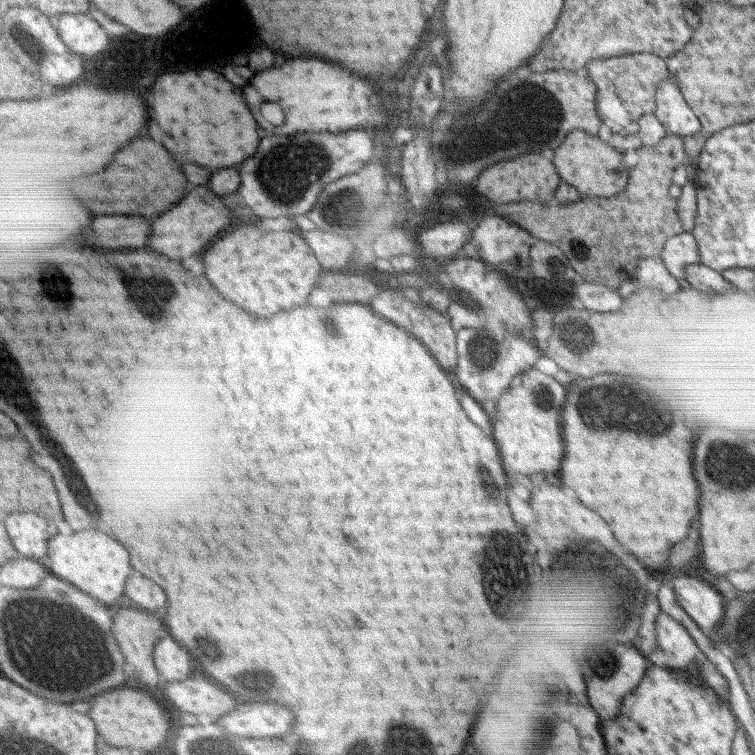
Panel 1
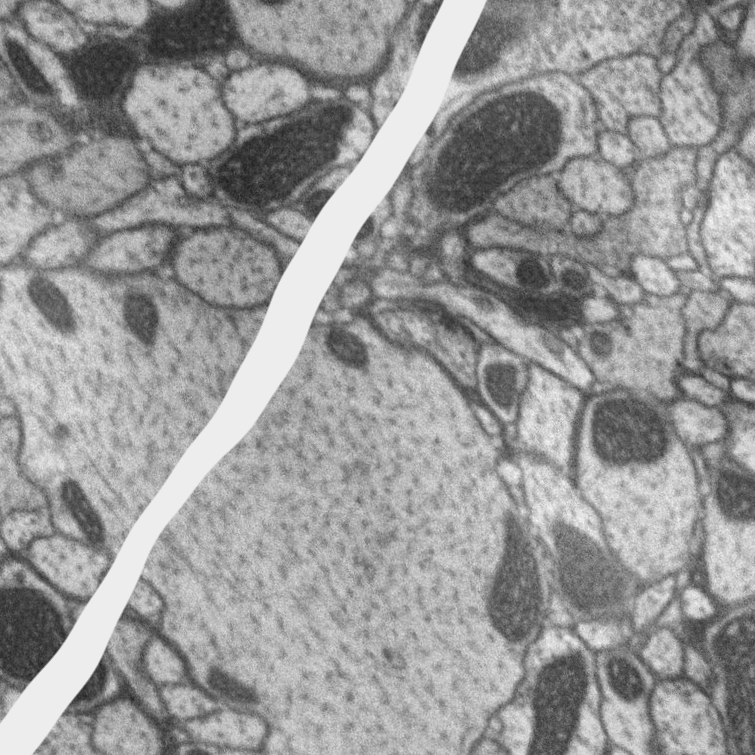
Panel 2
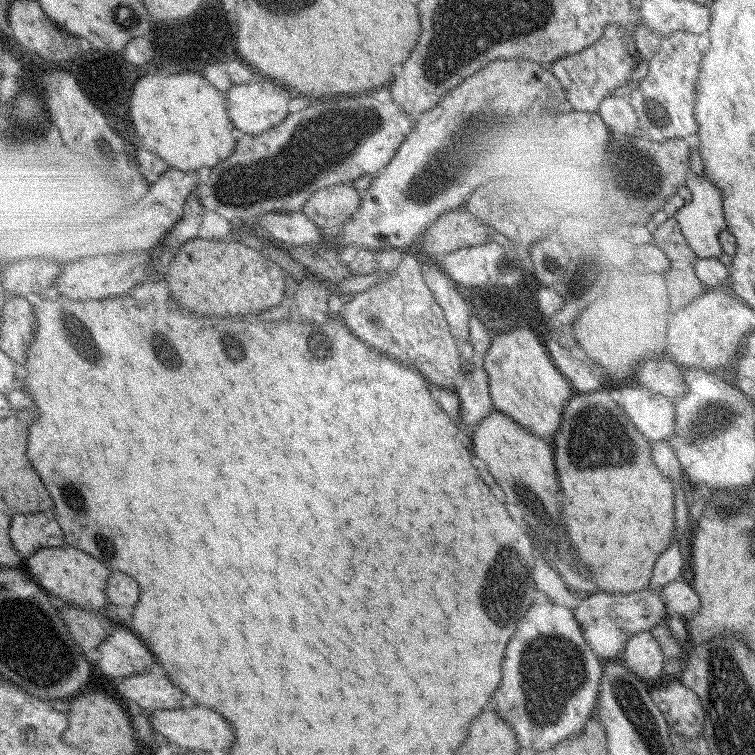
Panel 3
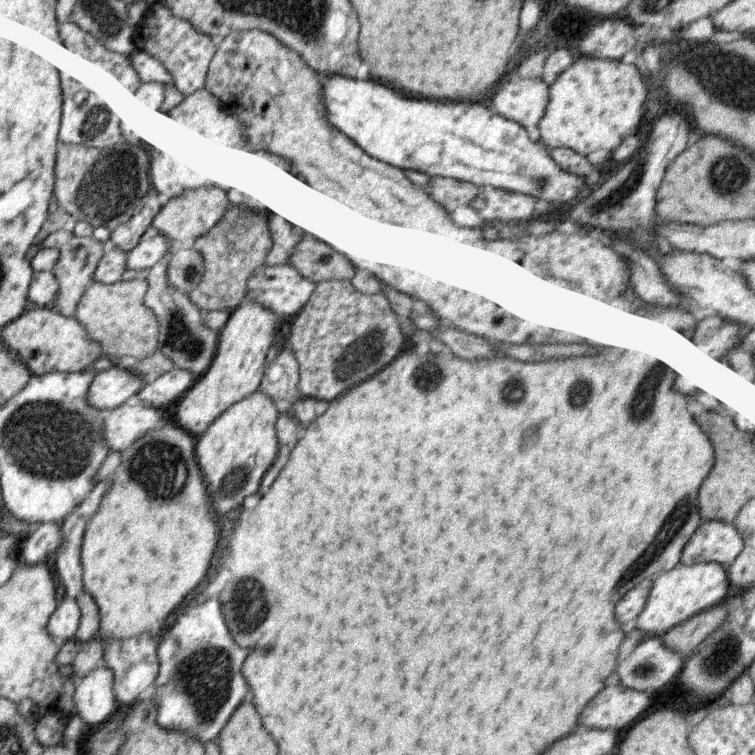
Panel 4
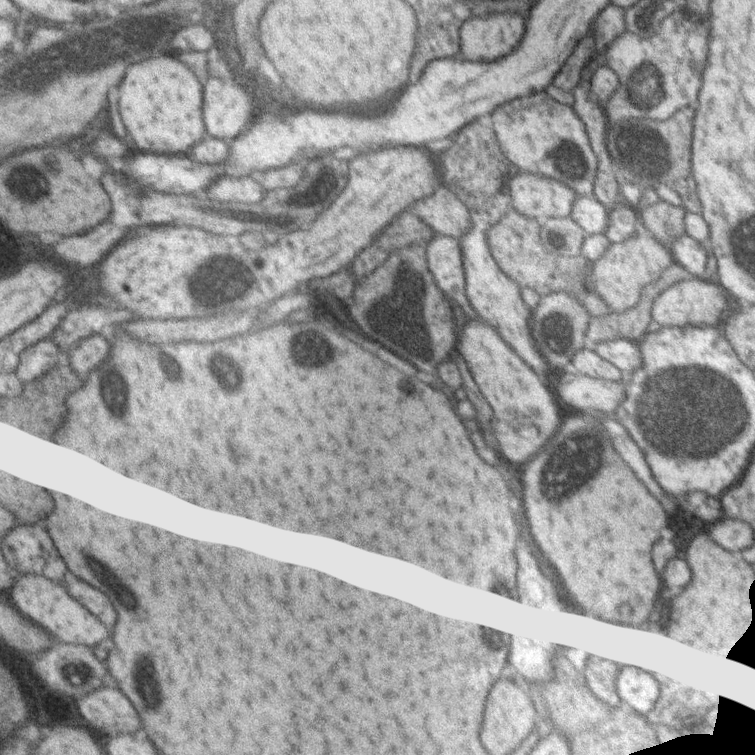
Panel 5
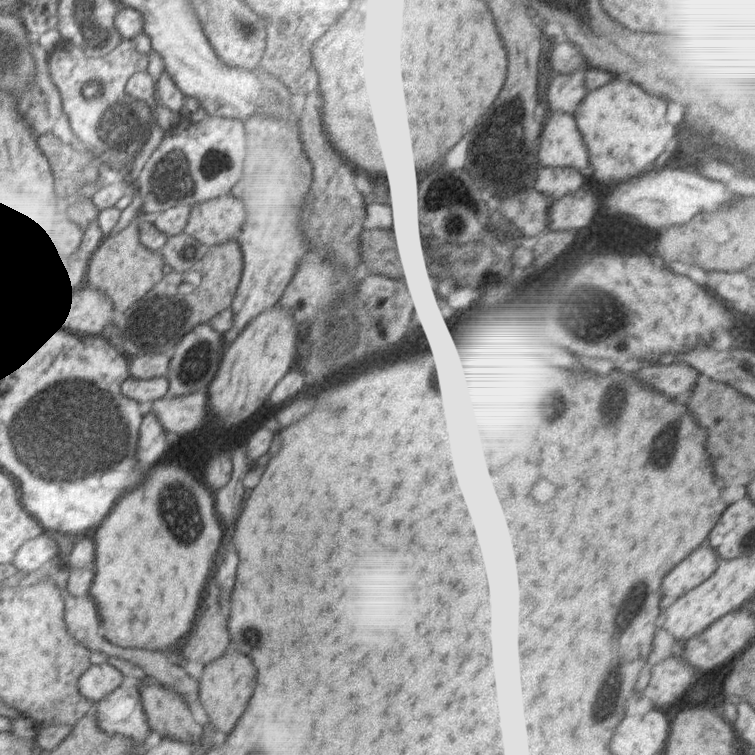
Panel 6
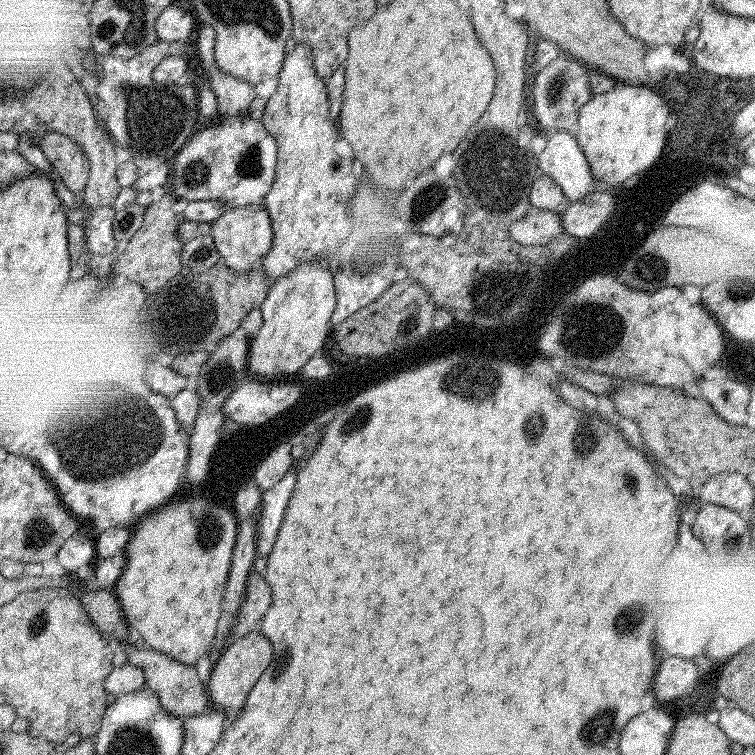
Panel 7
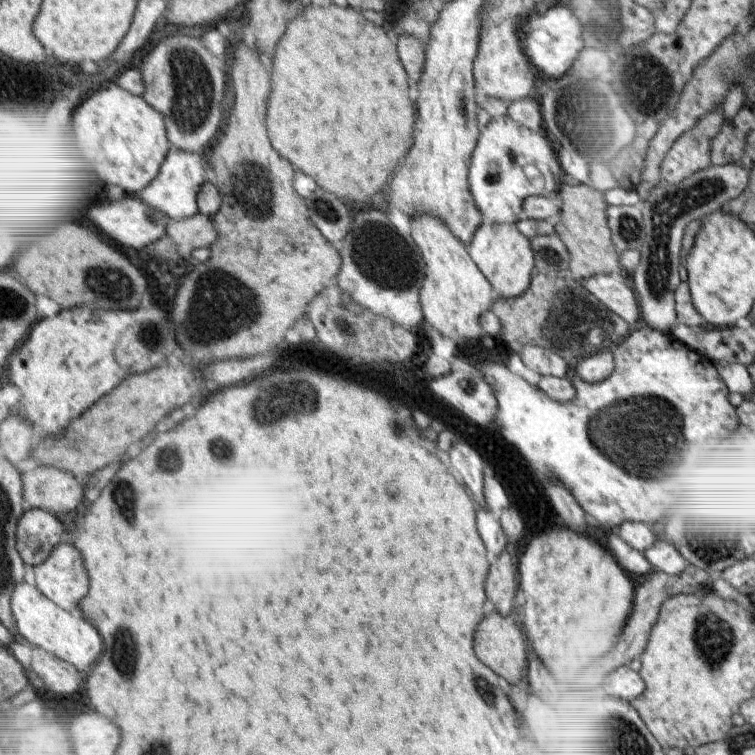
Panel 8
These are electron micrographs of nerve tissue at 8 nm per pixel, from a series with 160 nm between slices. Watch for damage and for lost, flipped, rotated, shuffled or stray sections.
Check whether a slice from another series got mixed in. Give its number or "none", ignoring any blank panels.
none

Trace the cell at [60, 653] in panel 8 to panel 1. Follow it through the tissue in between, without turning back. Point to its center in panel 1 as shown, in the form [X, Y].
[99, 565]

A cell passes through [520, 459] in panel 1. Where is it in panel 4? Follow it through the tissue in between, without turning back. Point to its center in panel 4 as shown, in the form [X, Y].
[237, 371]

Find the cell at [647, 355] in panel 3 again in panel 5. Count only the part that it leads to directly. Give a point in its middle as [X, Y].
[618, 274]

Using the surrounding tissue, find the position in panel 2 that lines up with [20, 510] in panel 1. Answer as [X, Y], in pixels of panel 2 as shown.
[13, 505]

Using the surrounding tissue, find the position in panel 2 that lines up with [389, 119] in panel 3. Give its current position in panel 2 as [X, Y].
[374, 110]

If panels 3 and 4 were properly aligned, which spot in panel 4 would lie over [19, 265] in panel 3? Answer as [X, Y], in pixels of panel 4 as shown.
[742, 251]

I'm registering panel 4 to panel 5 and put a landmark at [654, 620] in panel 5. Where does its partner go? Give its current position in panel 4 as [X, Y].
[91, 664]

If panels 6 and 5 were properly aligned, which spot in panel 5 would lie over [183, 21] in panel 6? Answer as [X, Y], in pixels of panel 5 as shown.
[548, 5]

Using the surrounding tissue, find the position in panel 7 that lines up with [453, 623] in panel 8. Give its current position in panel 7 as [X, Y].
[301, 623]

